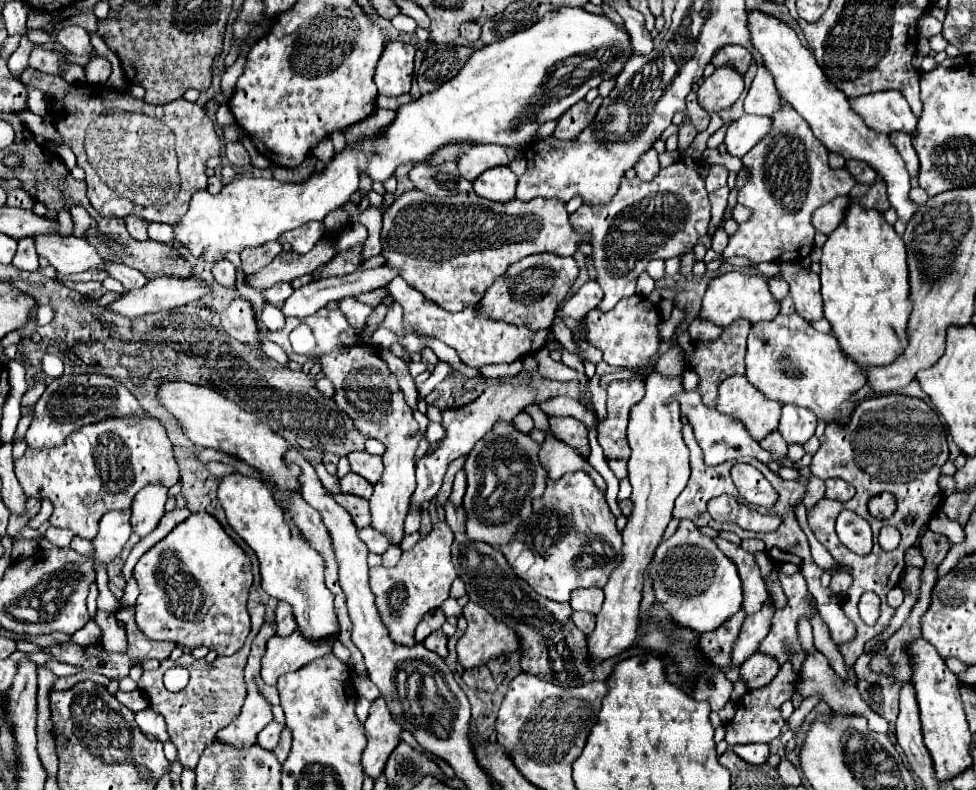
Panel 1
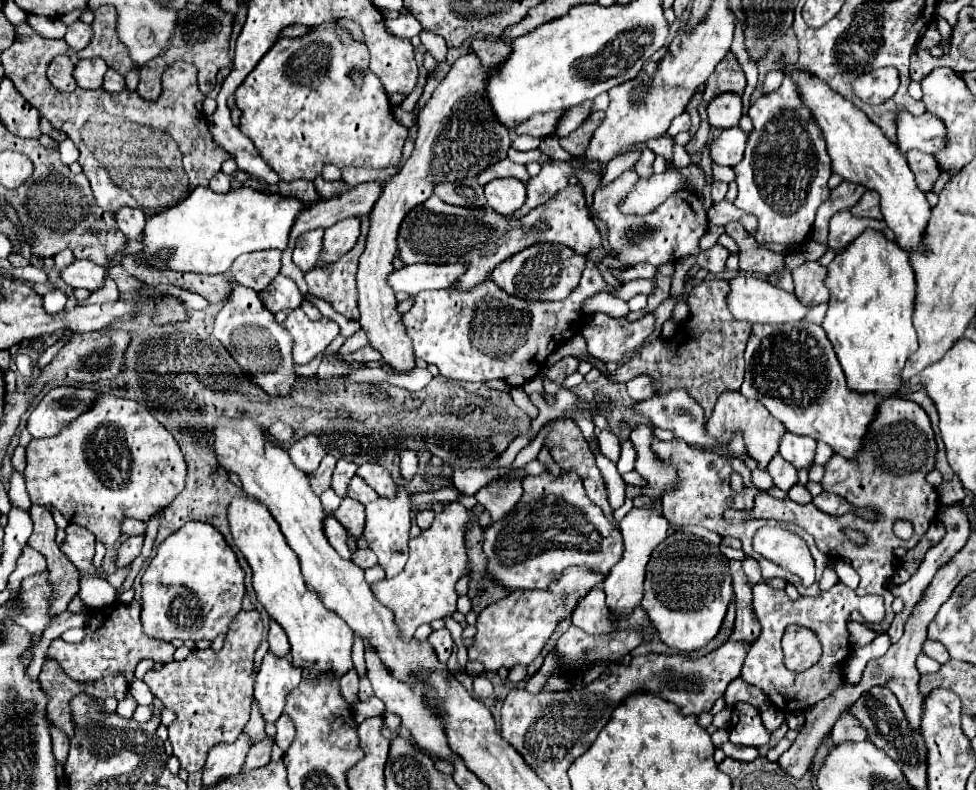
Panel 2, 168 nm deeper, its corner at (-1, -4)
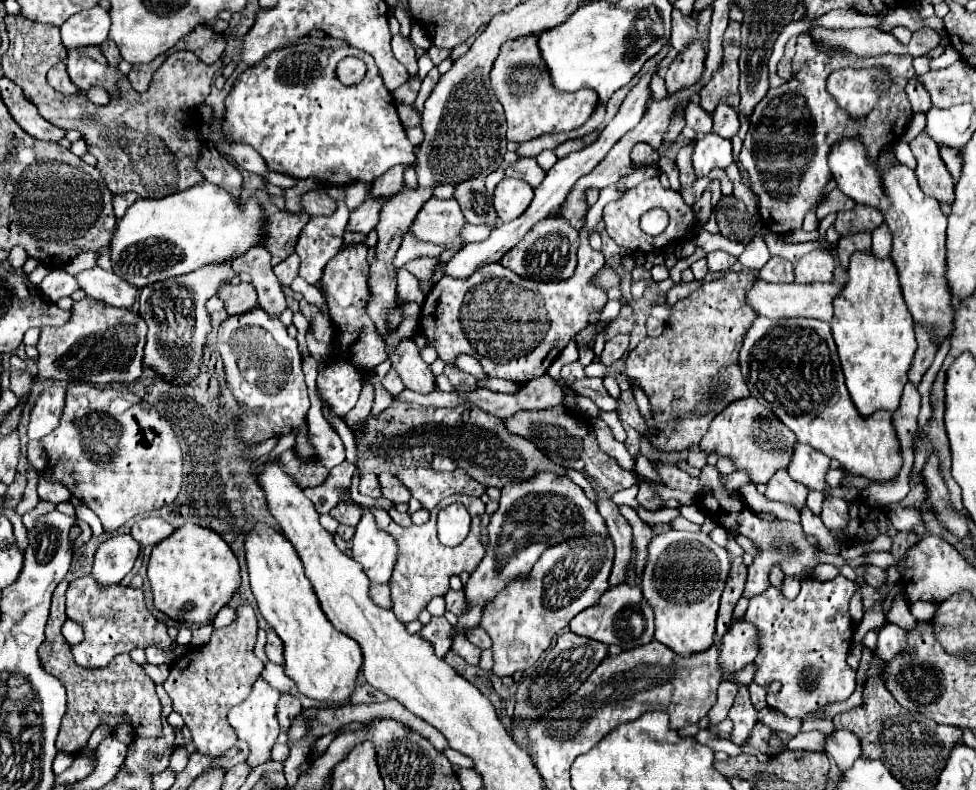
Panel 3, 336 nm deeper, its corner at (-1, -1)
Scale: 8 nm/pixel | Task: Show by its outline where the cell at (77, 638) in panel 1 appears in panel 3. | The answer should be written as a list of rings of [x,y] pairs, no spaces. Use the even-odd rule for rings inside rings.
[[[66,620],[66,624],[62,626],[62,634],[68,644],[78,644],[82,640],[82,628],[72,620]]]

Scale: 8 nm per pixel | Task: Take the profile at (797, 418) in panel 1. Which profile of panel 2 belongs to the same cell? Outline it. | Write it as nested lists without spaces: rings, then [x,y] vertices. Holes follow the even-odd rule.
[[[786,433],[780,443],[780,455],[784,461],[788,461],[794,469],[810,469],[814,465],[816,455],[816,441],[810,437],[798,437],[792,433]]]

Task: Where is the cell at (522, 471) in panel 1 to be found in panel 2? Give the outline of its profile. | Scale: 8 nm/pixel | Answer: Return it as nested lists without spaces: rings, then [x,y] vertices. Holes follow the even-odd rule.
[[[502,477],[502,479],[490,483],[488,487],[480,489],[480,491],[474,495],[476,501],[490,511],[492,521],[502,519],[502,517],[516,505],[516,501],[522,497],[522,487],[520,487],[522,479],[524,479],[524,477],[516,477],[516,479],[512,479],[512,481],[506,481],[506,479]]]

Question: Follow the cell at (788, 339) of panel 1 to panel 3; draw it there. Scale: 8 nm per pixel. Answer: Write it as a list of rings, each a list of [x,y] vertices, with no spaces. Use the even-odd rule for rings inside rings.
[[[758,316],[750,326],[740,350],[740,372],[750,390],[750,396],[762,402],[762,406],[770,406],[770,410],[796,434],[798,442],[810,444],[826,456],[836,458],[840,466],[850,474],[860,474],[874,482],[892,480],[900,472],[902,456],[896,430],[892,426],[892,412],[878,410],[870,416],[858,414],[844,384],[844,374],[828,322],[812,318],[794,318],[778,322]]]

